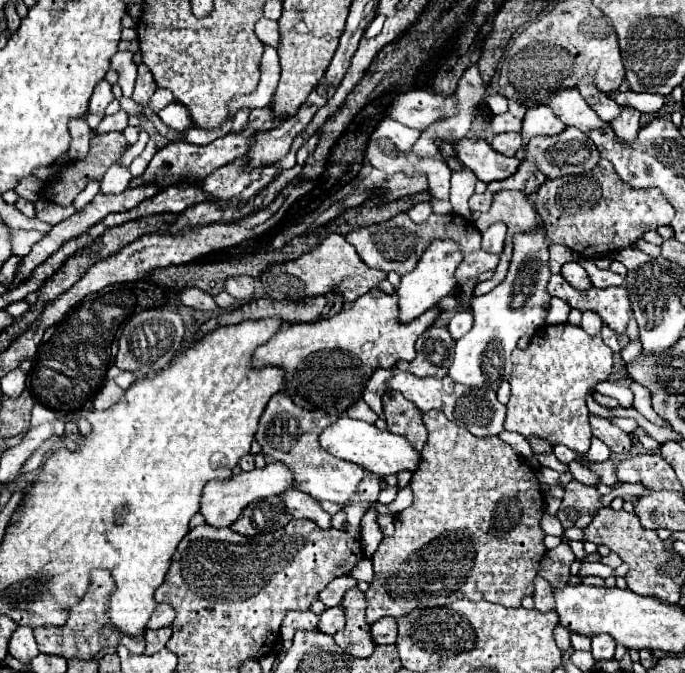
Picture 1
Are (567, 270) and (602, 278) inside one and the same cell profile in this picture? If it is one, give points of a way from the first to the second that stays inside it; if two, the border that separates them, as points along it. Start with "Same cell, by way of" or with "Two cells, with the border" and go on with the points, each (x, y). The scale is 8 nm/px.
Two cells, with the border (579, 262), (580, 265), (582, 265), (582, 267), (584, 267), (584, 269), (586, 270), (586, 273), (590, 276), (593, 286)

